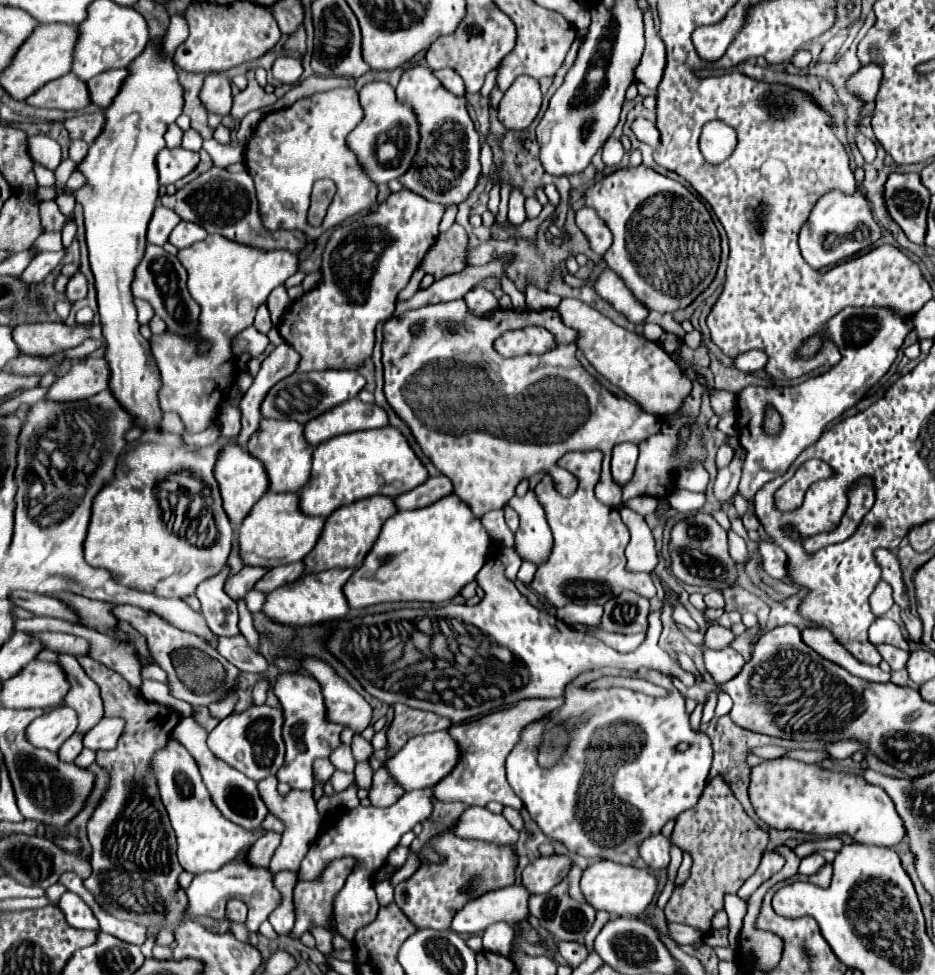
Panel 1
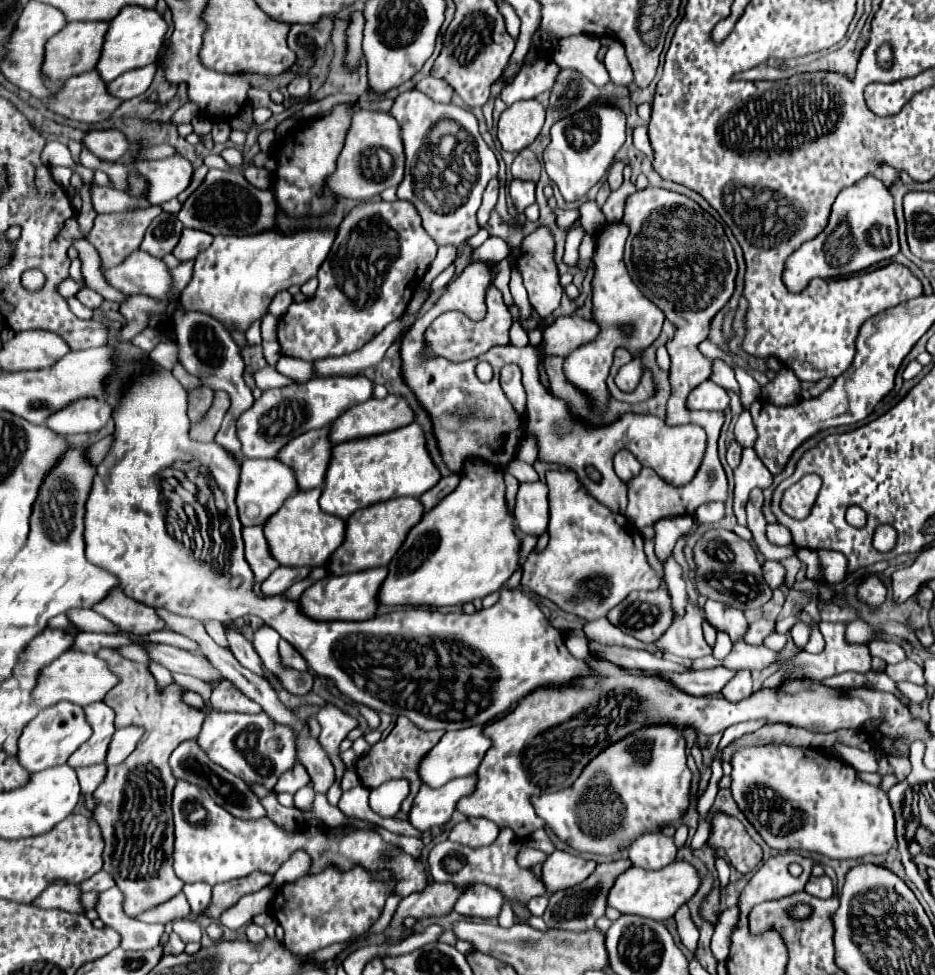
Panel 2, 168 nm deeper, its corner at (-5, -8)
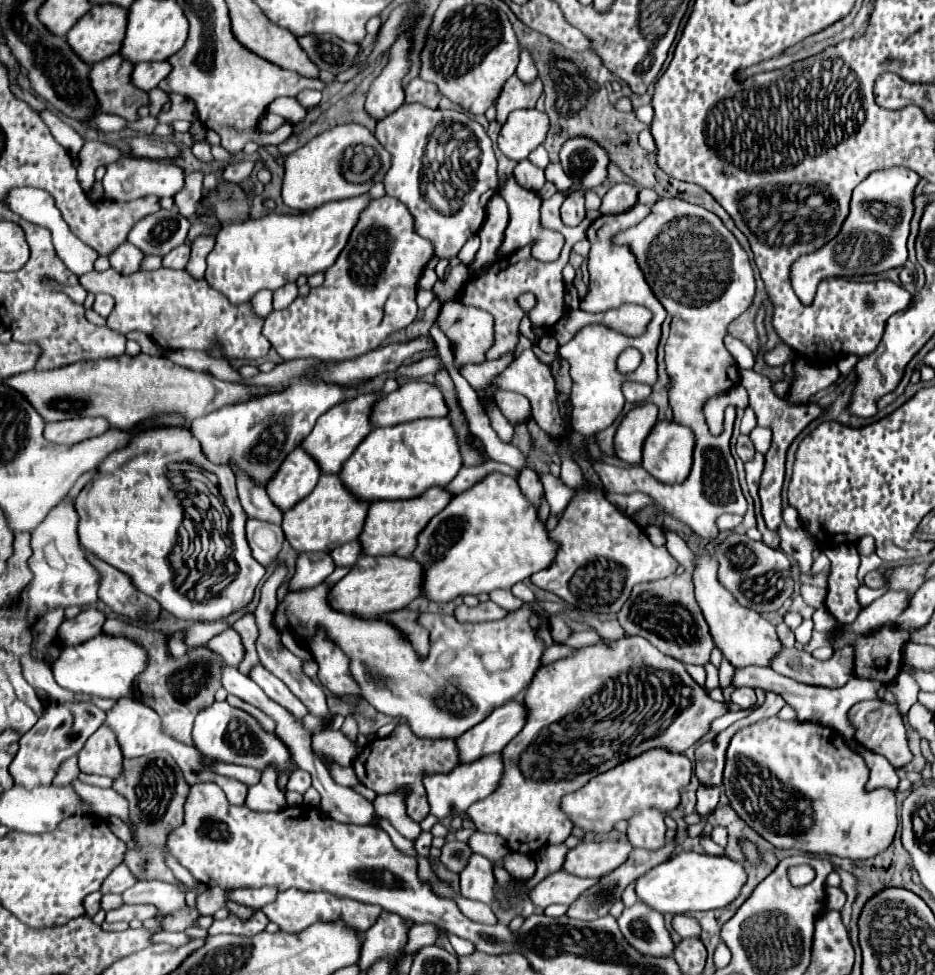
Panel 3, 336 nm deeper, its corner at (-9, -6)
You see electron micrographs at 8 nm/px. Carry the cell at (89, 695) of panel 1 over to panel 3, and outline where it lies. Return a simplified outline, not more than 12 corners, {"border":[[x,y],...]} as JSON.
{"border":[[100,727],[78,753],[84,773],[116,777],[122,751]]}

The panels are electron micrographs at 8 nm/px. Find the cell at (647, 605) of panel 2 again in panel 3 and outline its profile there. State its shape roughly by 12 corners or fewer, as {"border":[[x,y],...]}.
{"border":[[688,573],[636,585],[616,619],[682,663],[714,647]]}

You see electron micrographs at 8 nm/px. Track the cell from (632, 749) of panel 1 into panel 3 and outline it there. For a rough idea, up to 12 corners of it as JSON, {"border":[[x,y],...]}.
{"border":[[668,749],[592,777],[562,797],[586,833],[636,811],[670,813],[692,761]]}

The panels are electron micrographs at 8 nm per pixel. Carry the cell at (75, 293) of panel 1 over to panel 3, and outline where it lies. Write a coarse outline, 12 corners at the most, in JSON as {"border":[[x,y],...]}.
{"border":[[96,295],[94,309],[98,315],[108,317],[114,299],[110,295]]}

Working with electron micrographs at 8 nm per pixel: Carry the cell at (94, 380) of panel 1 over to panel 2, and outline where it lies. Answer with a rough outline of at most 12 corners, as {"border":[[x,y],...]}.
{"border":[[82,399],[50,415],[58,435],[96,433],[112,415],[102,399]]}

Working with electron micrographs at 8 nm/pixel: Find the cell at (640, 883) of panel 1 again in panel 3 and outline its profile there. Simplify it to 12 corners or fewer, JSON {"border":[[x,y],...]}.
{"border":[[682,851],[634,881],[658,913],[726,907],[746,881],[728,857]]}

